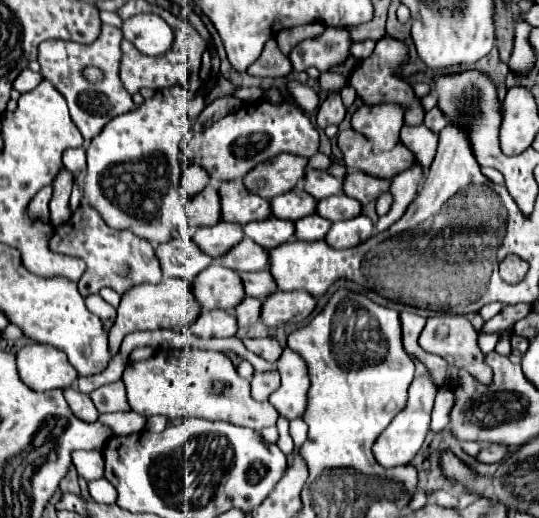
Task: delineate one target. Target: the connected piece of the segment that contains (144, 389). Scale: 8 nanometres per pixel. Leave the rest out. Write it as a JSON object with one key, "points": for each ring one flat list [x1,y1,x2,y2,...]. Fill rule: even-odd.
{"points":[[160,350,150,360,132,362,124,372,124,386,130,408,144,416,162,414,170,420,198,416,206,420,224,420,252,430,276,426,278,422,274,406,268,402,256,402,250,396,248,380,238,376,234,364,224,352]]}

